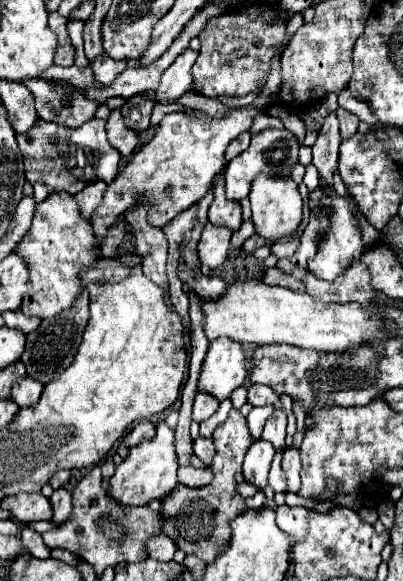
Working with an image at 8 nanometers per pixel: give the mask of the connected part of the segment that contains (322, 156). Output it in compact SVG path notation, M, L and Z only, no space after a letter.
M330 112L324 118L324 124L318 132L318 140L312 146L312 164L318 168L320 180L330 188L332 186L332 176L338 166L338 146L342 138L338 132L338 118L334 112Z

